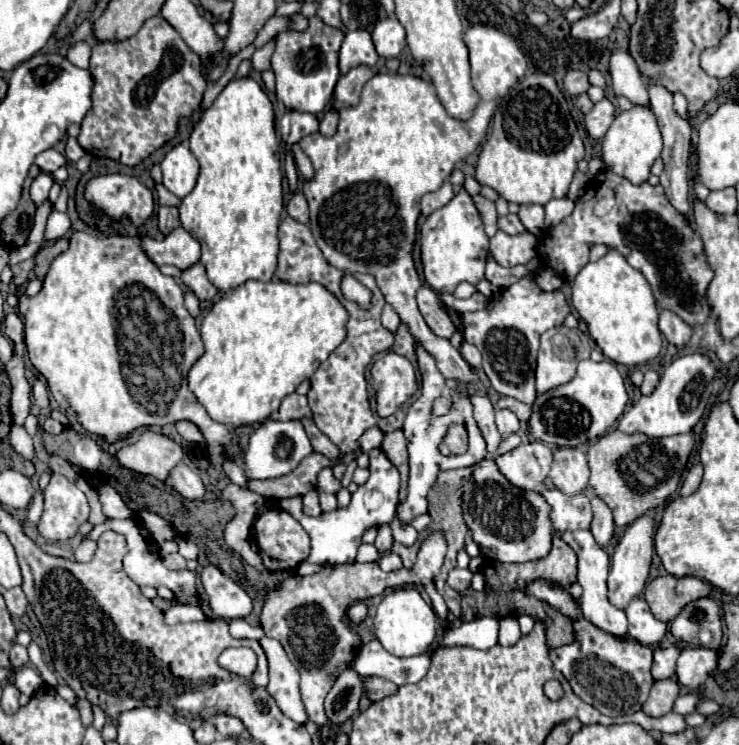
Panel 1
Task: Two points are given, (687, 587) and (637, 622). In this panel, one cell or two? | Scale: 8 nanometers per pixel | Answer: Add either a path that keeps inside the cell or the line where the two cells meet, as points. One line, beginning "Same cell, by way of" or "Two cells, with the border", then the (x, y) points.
Two cells, with the border (642, 596), (648, 603), (648, 606), (650, 606), (652, 614), (658, 620), (669, 623)

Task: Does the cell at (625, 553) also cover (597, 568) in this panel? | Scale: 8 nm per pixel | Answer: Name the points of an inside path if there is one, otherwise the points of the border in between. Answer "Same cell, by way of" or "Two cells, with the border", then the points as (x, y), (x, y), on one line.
Two cells, with the border (610, 559), (609, 576), (607, 579), (608, 600), (616, 608), (625, 611)

